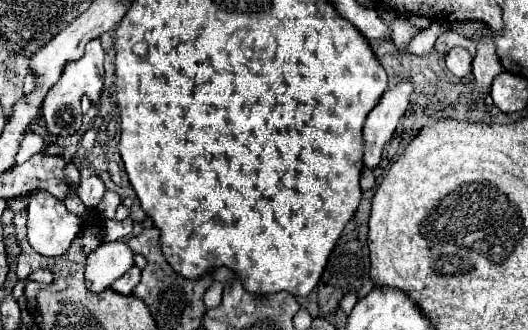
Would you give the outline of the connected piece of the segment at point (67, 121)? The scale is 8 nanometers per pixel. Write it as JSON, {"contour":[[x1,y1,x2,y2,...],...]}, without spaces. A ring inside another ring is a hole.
{"contour":[[98,38,88,42,86,54,80,60,66,64,60,80,48,92,48,98,44,100,44,106,42,106,42,118,44,118,44,126,46,126,48,134,68,136,68,134,74,134,82,128,80,98,86,94,94,102,102,95,104,88,104,66,102,64,104,64,104,50,100,46]]}

